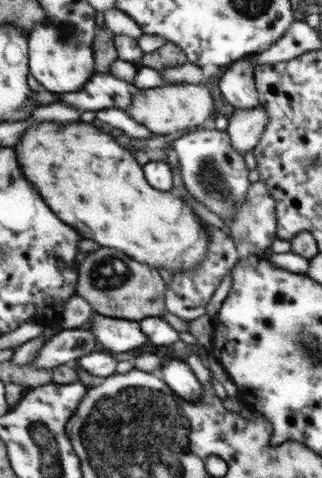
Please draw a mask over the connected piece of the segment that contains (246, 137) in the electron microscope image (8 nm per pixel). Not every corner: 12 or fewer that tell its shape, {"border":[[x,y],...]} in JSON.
{"border":[[232,109],[224,131],[244,154],[258,143],[268,114]]}

